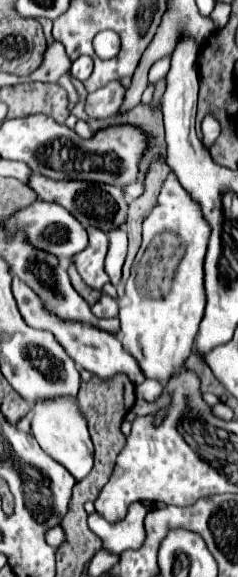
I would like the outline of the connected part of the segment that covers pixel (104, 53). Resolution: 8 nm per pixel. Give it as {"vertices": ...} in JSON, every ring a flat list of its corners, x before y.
{"vertices":[[103,31,95,37,93,41,93,47,95,47,95,53,101,57,101,59,111,59,115,57,120,51,120,38,114,31]]}

